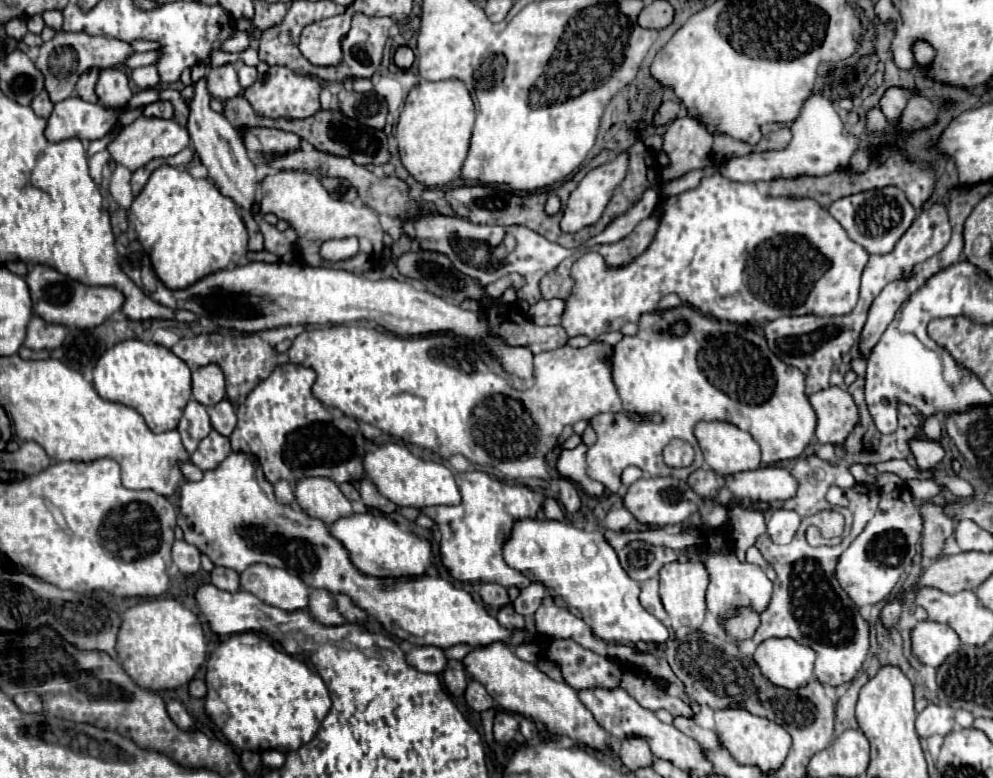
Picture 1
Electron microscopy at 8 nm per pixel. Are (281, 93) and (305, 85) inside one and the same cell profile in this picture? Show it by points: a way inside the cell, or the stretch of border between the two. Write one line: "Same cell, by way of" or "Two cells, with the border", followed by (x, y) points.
Same cell, by way of (292, 100)

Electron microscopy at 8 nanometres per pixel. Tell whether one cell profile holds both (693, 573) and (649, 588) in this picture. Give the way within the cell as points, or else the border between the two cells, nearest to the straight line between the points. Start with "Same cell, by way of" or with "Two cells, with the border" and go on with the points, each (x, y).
Two cells, with the border (658, 578), (660, 582), (659, 592), (661, 602), (663, 603), (665, 610), (667, 611), (668, 617), (670, 618), (669, 626)

